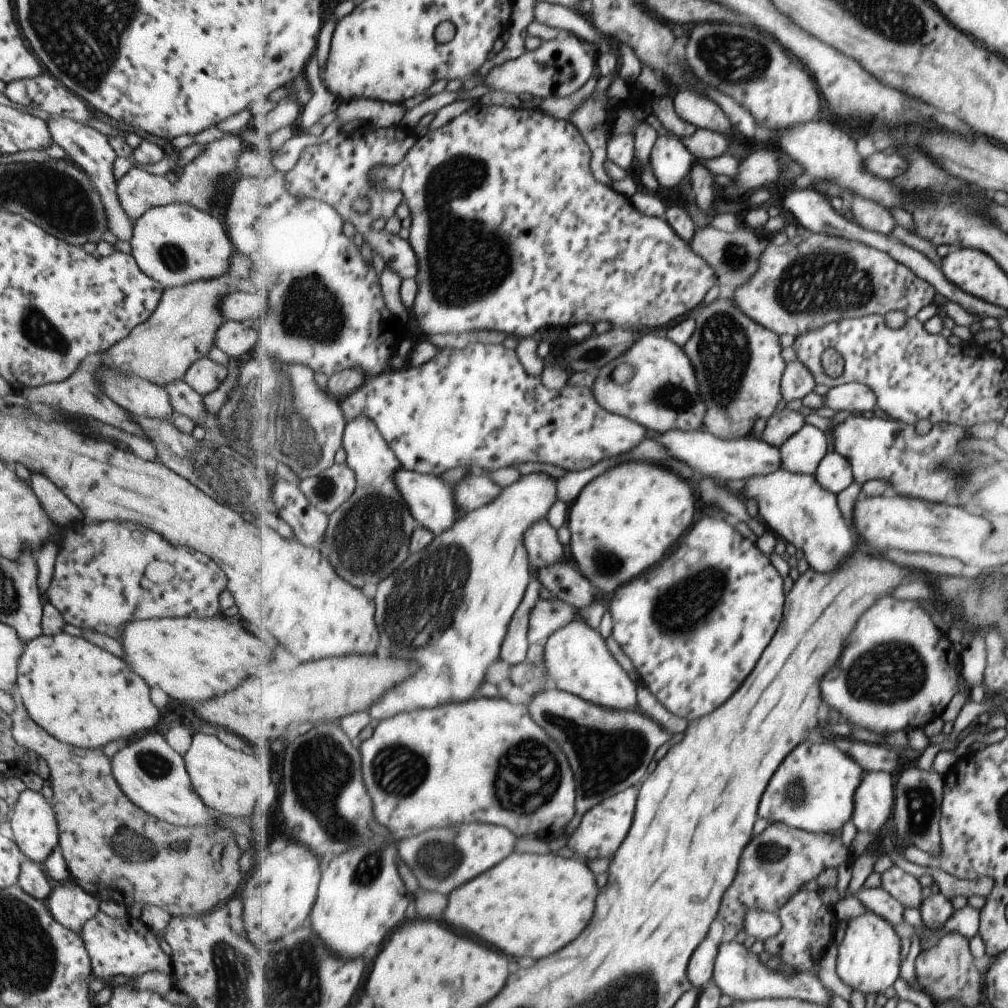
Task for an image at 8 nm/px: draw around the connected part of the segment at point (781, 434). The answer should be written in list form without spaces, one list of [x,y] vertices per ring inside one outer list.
[[[784,408],[767,420],[760,439],[781,448],[782,444],[799,432],[806,424],[806,417]]]

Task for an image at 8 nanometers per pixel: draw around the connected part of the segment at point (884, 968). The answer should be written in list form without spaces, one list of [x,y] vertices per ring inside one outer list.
[[[867,910],[848,920],[844,937],[837,948],[837,974],[840,980],[863,994],[885,994],[899,978],[901,970],[901,935],[893,923]]]

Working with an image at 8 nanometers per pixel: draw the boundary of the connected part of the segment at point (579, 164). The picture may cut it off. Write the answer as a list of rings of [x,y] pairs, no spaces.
[[[475,102],[470,109],[467,109],[461,116],[452,120],[449,124],[437,130],[428,131],[425,136],[416,142],[416,145],[413,146],[412,150],[407,153],[407,156],[399,164],[393,165],[392,167],[388,167],[387,165],[377,165],[373,167],[370,172],[370,178],[373,183],[378,185],[379,189],[401,189],[404,194],[404,200],[410,208],[412,222],[410,224],[410,234],[407,240],[417,253],[420,262],[420,269],[415,278],[417,284],[419,284],[419,294],[417,294],[417,298],[415,298],[415,304],[410,306],[410,308],[415,312],[415,314],[411,315],[417,316],[419,326],[427,335],[445,334],[445,332],[461,334],[461,332],[473,332],[473,330],[499,330],[507,333],[508,336],[515,337],[515,334],[517,334],[517,340],[520,340],[521,338],[527,338],[527,336],[535,336],[543,326],[546,328],[557,328],[557,326],[559,326],[563,330],[566,330],[569,326],[583,324],[583,322],[589,322],[589,324],[593,326],[597,324],[597,320],[599,320],[599,322],[609,322],[611,328],[639,327],[640,324],[641,326],[665,328],[665,326],[669,326],[673,320],[677,320],[679,316],[683,316],[687,310],[691,312],[691,310],[695,310],[699,304],[703,304],[705,292],[709,292],[711,286],[717,284],[718,275],[714,268],[707,263],[700,254],[697,254],[697,251],[693,250],[693,247],[684,238],[681,238],[680,235],[677,234],[677,231],[667,222],[666,218],[655,218],[641,214],[632,203],[631,198],[617,193],[612,187],[605,186],[595,178],[595,175],[592,173],[592,150],[582,132],[571,121],[548,115],[541,108],[524,109],[522,106],[518,106],[517,108],[505,108],[505,106],[486,106],[485,104]]]

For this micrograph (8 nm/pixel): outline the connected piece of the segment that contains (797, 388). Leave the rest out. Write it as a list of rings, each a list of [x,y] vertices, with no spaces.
[[[798,358],[788,363],[782,378],[781,394],[785,402],[803,400],[817,388],[814,374]]]

